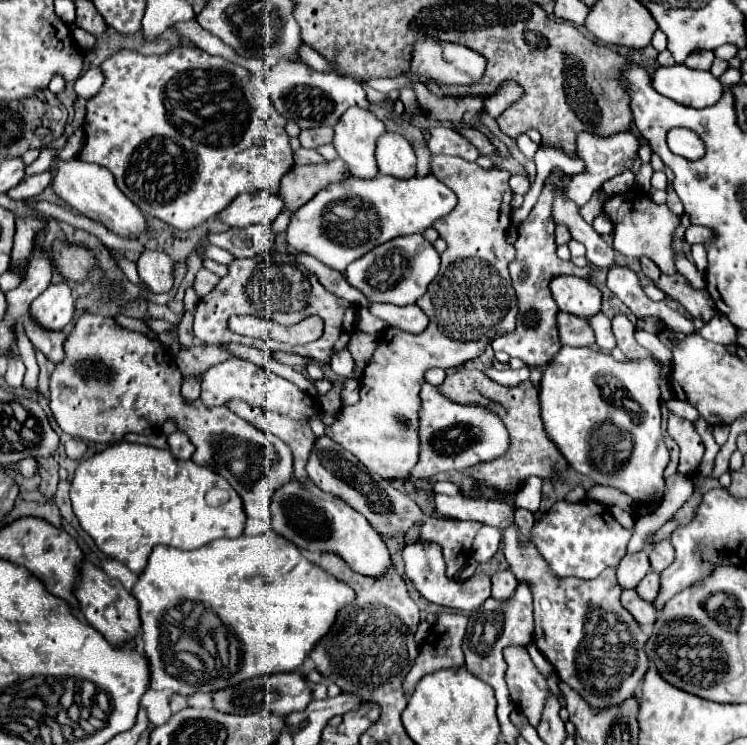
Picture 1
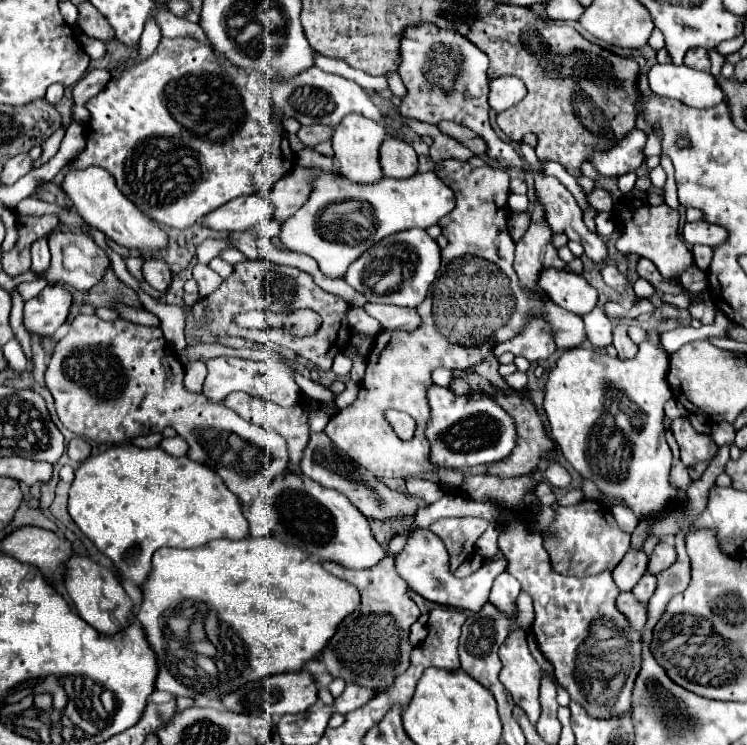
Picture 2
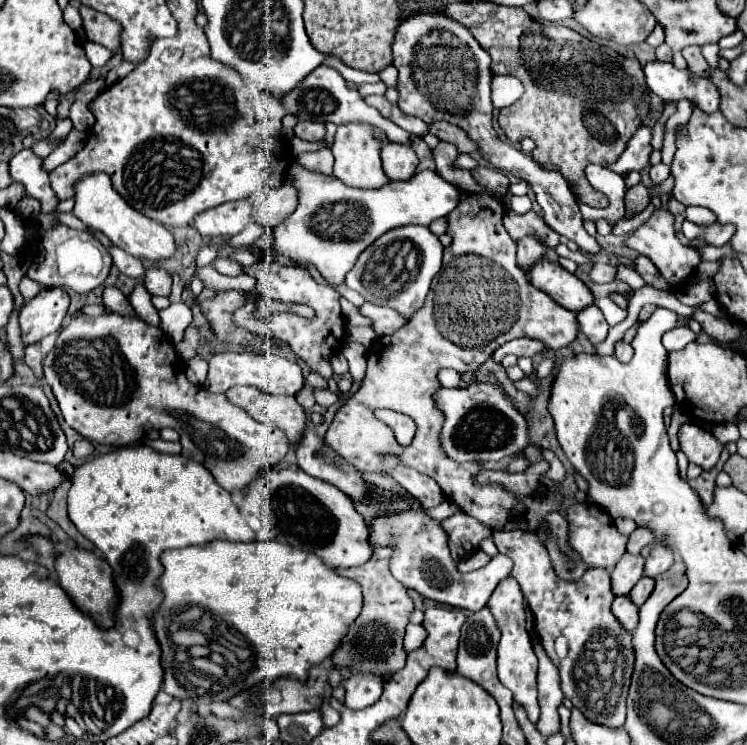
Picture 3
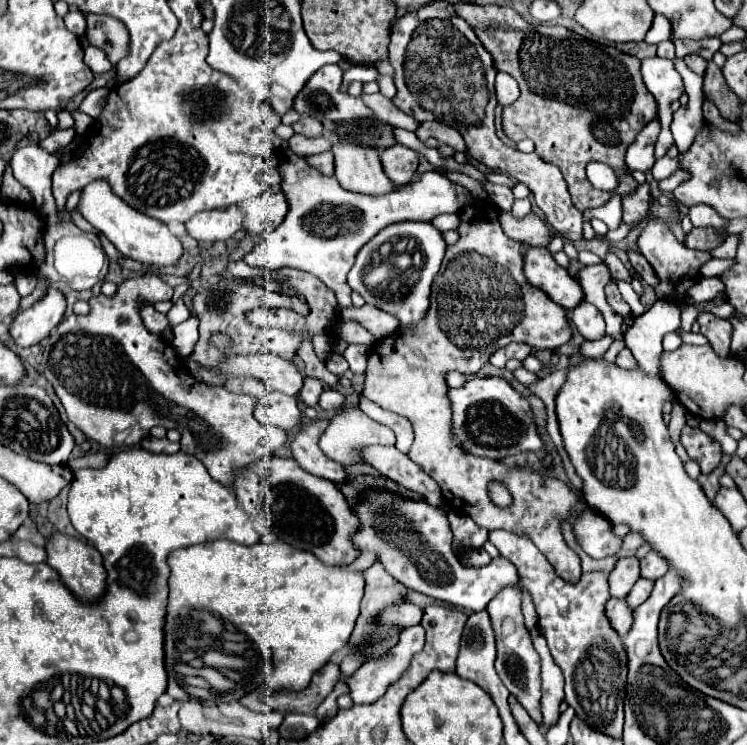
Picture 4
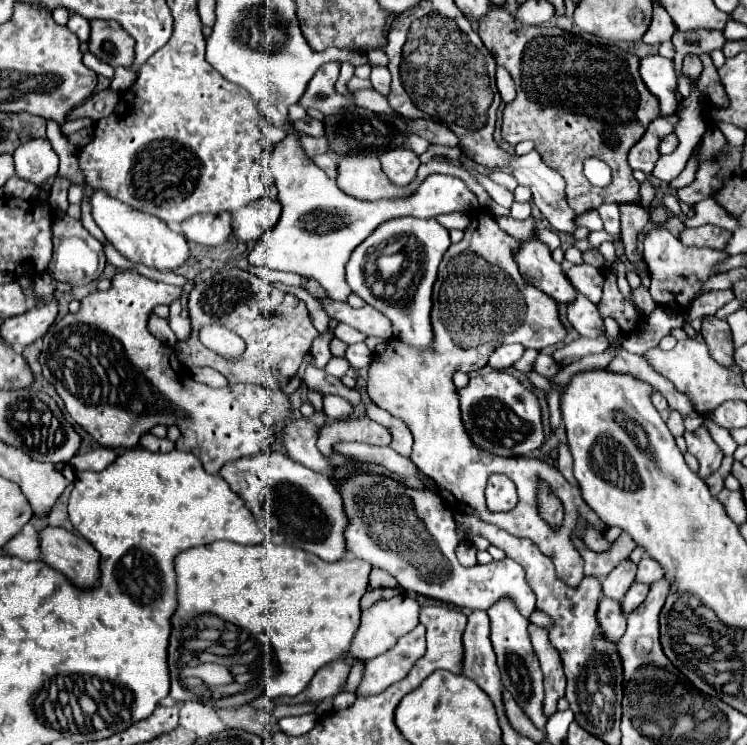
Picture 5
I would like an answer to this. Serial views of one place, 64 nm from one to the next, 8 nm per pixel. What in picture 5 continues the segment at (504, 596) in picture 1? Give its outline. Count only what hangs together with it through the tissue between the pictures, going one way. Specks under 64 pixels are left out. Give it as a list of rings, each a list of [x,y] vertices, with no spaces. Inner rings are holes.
[[[502,598],[498,600],[490,610],[490,640],[498,658],[498,668],[502,674],[502,686],[506,690],[510,690],[510,694],[514,696],[514,700],[518,702],[518,706],[524,710],[524,714],[532,720],[532,724],[536,728],[544,728],[546,726],[546,714],[544,714],[544,686],[542,686],[542,670],[540,664],[536,660],[536,654],[532,650],[530,644],[530,636],[528,636],[528,620],[518,614],[516,606],[512,604],[510,598]]]

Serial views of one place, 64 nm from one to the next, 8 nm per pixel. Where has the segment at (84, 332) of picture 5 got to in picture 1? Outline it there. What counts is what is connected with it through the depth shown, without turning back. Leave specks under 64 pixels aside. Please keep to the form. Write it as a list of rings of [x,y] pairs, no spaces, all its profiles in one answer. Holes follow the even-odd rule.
[[[146,250],[146,252],[142,252],[136,266],[140,278],[144,280],[145,284],[148,284],[150,292],[161,294],[172,288],[172,284],[174,284],[174,276],[172,276],[174,262],[170,260],[170,256],[162,254],[162,252]],[[82,314],[64,342],[62,362],[54,364],[54,372],[50,374],[50,408],[54,412],[58,426],[64,432],[80,440],[104,442],[104,444],[122,442],[122,438],[128,432],[152,434],[158,432],[164,422],[168,420],[176,422],[178,430],[182,430],[196,446],[192,460],[200,466],[214,468],[238,492],[238,496],[244,502],[246,514],[260,516],[260,504],[270,502],[272,492],[292,478],[290,448],[280,438],[238,418],[226,406],[208,408],[202,404],[202,400],[186,402],[186,398],[180,392],[180,386],[182,386],[182,372],[160,338],[152,340],[142,332],[130,332],[106,316]]]

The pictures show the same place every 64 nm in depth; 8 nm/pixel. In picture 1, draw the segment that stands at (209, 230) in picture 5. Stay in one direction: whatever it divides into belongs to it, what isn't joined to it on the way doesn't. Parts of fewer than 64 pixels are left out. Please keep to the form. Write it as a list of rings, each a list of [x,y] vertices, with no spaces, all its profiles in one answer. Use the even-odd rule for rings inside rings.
[[[254,192],[254,194],[240,194],[226,206],[216,220],[226,224],[228,228],[246,228],[252,224],[272,224],[276,216],[282,212],[282,200],[270,192]]]

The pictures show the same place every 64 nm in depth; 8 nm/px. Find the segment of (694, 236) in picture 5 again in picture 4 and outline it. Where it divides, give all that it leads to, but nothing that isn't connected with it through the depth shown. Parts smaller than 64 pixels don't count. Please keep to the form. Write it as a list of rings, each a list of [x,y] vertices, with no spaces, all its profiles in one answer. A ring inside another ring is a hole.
[[[692,228],[686,234],[684,244],[688,248],[698,248],[698,250],[714,250],[724,242],[724,234],[716,228]]]

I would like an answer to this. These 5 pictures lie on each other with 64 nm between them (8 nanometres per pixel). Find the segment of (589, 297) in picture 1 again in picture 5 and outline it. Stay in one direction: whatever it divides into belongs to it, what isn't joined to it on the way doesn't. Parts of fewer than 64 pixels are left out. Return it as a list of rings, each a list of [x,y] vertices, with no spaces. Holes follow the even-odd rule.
[[[524,240],[514,252],[514,262],[520,268],[520,274],[536,288],[552,296],[556,302],[572,302],[576,298],[576,290],[566,282],[564,270],[550,256],[550,248],[536,240]]]

